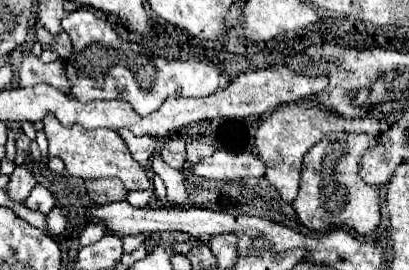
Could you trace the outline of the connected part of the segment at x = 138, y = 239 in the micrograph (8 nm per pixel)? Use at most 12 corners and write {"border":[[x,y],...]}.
{"border":[[145,234],[123,236],[123,252],[135,252]]}

